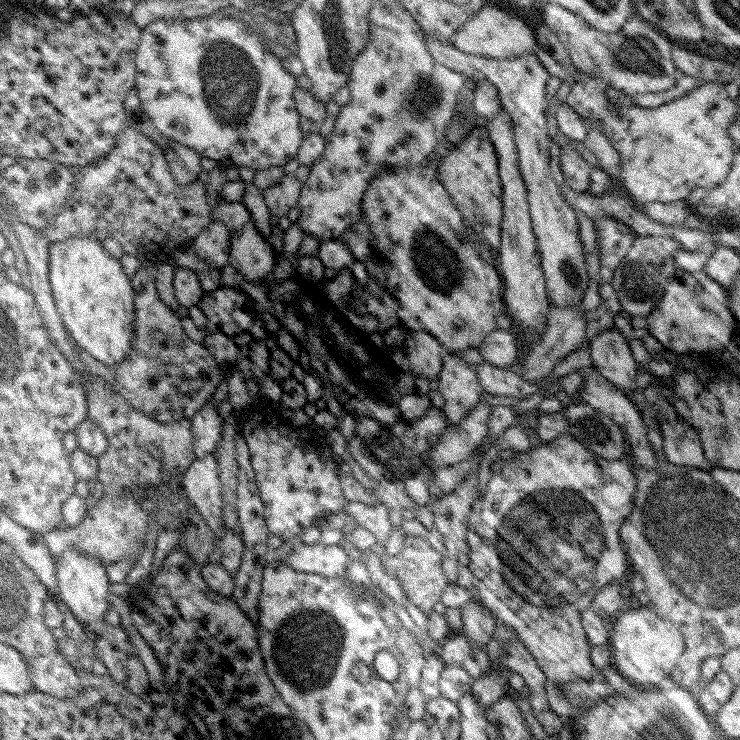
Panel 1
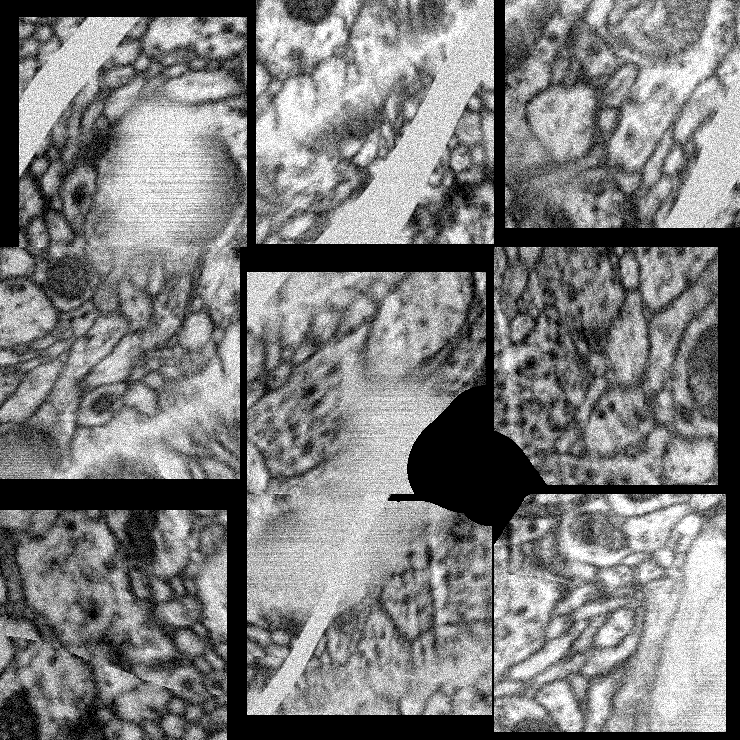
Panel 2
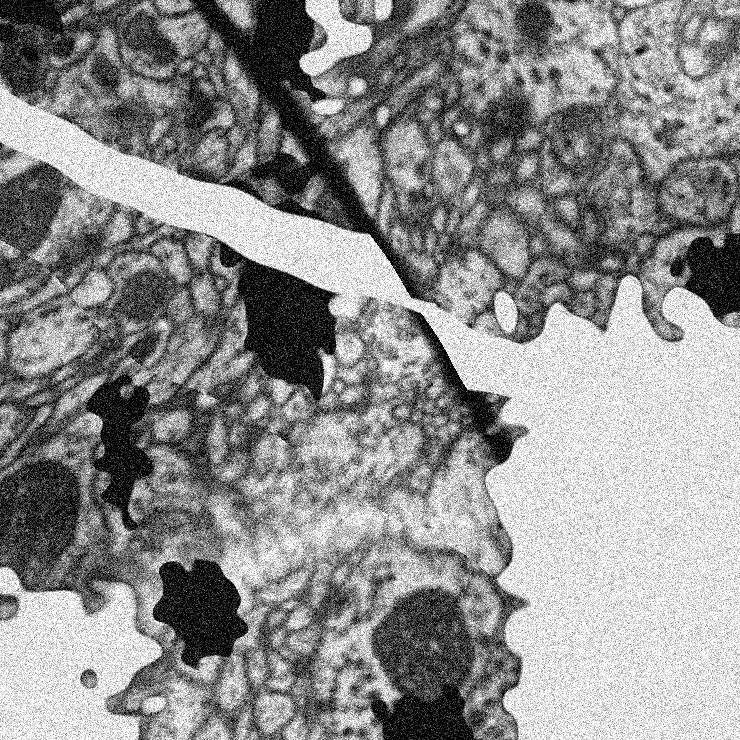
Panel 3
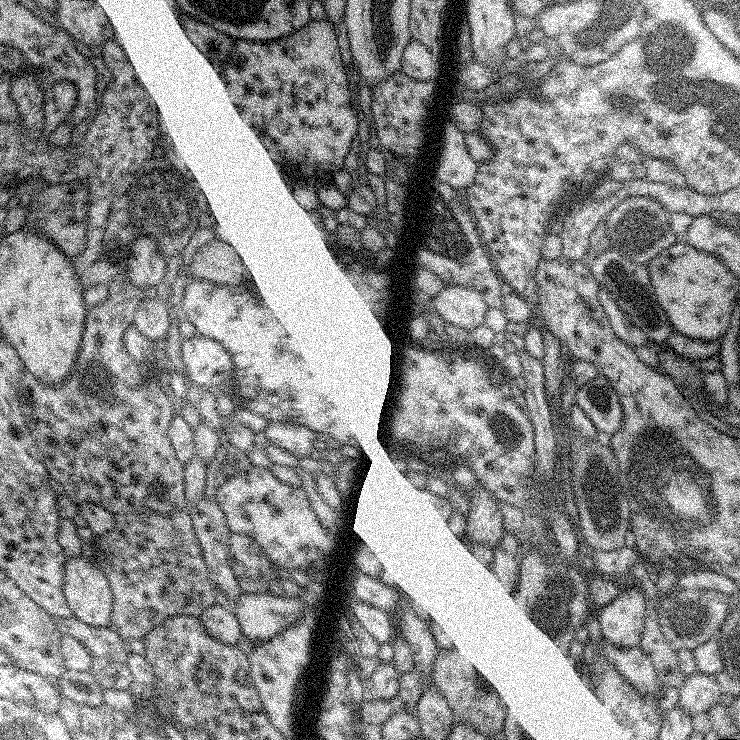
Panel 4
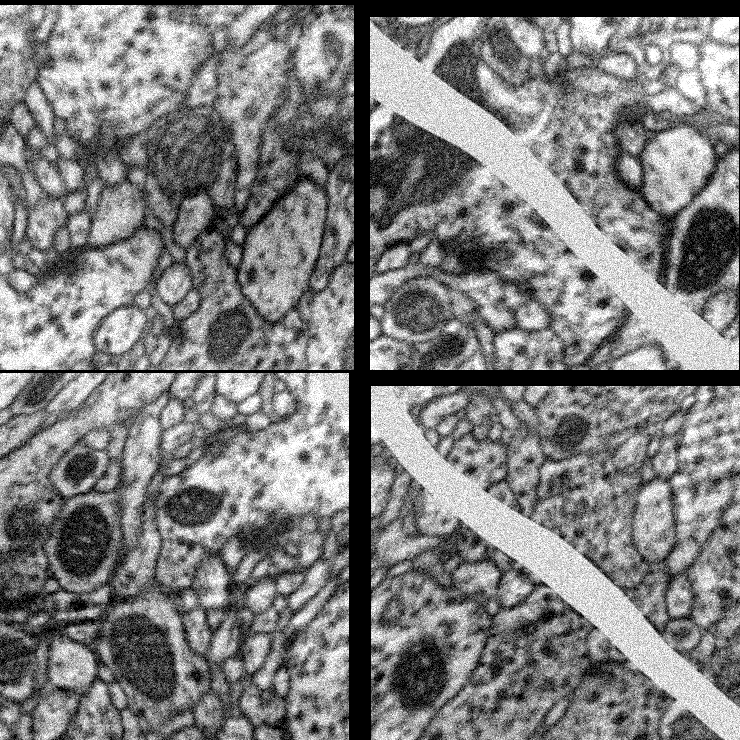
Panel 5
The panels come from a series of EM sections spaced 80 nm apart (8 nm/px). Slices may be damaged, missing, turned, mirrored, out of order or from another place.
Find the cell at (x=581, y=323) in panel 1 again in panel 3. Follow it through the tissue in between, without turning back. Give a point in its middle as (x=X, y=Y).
(x=201, y=285)

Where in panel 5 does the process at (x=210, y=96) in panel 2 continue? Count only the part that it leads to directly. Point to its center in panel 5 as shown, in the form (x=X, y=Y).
(x=483, y=577)

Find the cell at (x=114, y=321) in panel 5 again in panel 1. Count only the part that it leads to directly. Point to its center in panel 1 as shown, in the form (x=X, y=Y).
(x=227, y=311)

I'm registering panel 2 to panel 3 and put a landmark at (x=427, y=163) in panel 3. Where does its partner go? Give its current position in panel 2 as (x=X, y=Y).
(x=196, y=678)

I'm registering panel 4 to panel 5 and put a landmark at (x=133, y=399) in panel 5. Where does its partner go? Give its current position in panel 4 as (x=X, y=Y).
(x=566, y=322)

